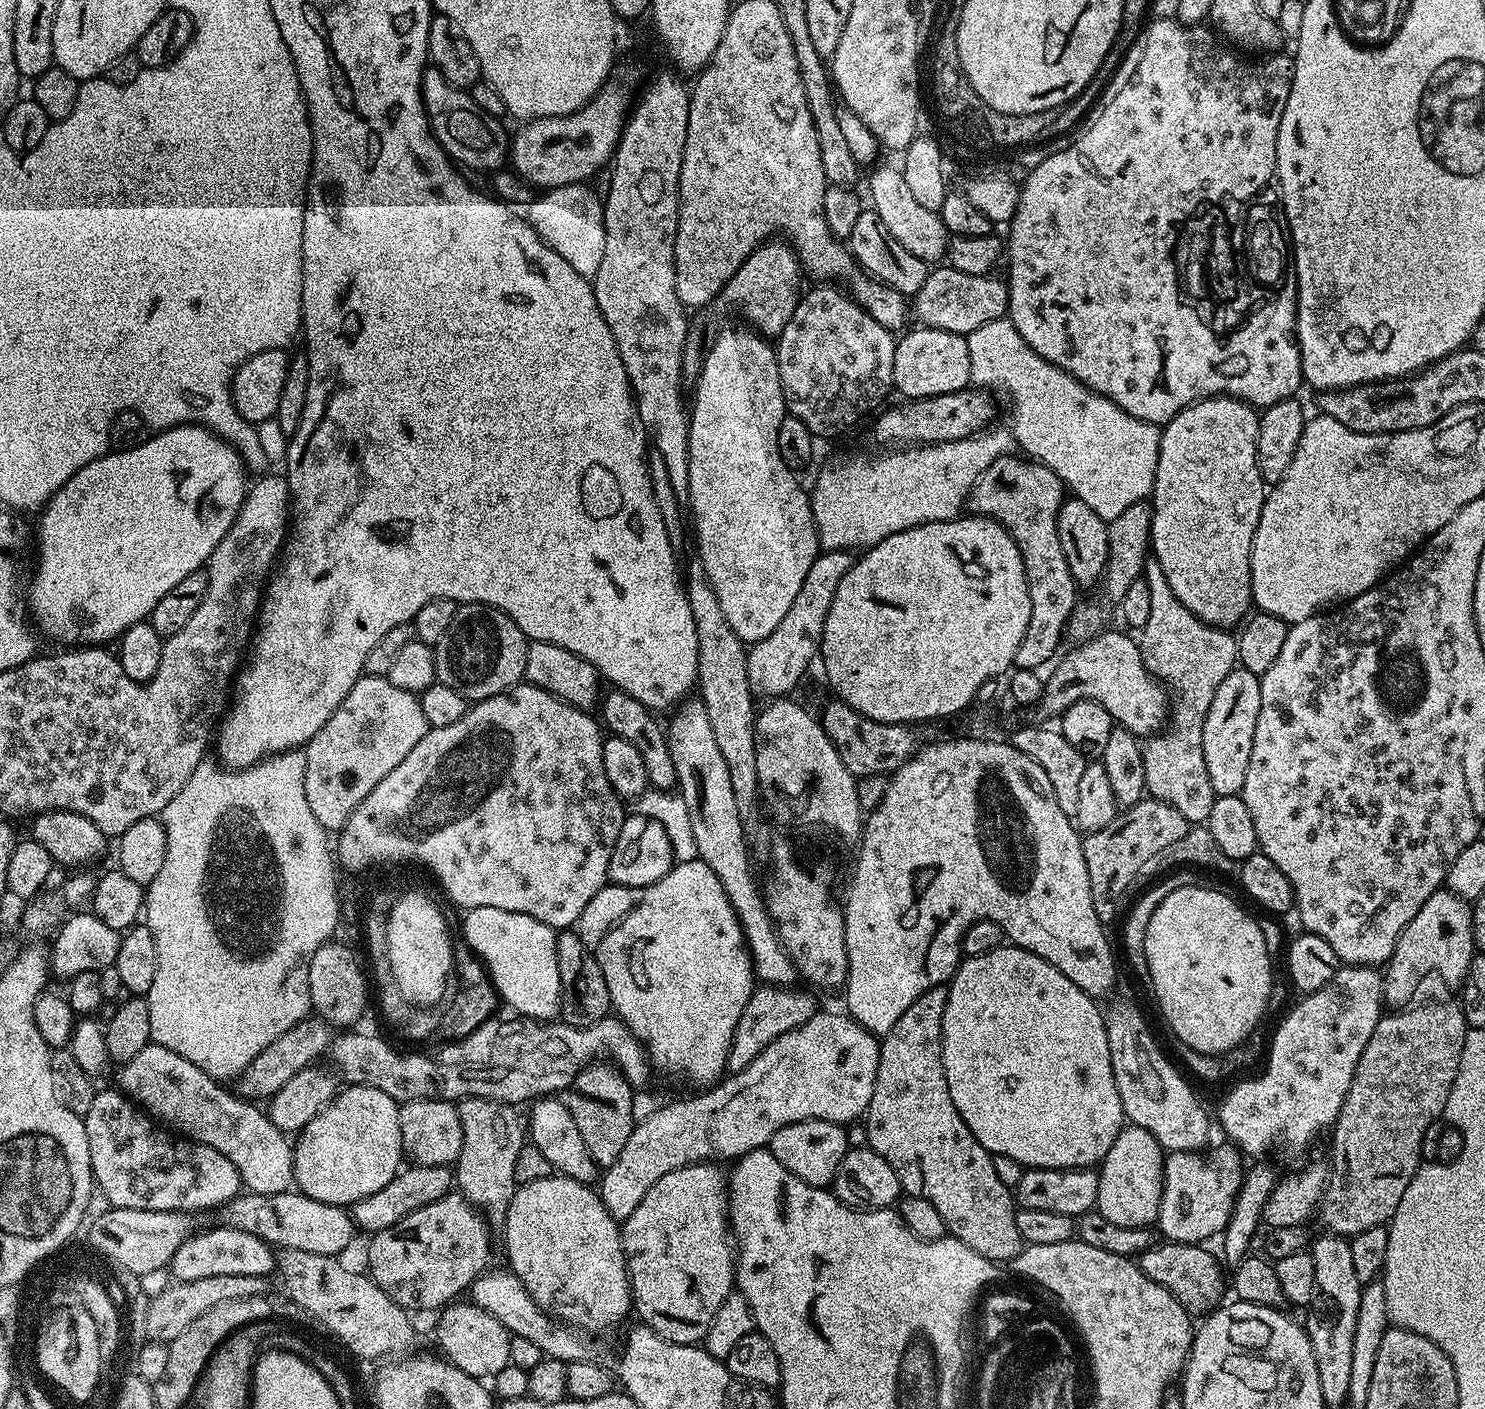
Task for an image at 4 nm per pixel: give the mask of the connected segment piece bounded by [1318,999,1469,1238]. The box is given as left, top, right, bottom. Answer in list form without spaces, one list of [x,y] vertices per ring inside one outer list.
[[[1455,999],[1440,1000],[1437,1004],[1416,1004],[1392,1010],[1392,1013],[1381,1015],[1378,1026],[1374,1026],[1374,1034],[1370,1034],[1370,1042],[1366,1042],[1366,1050],[1362,1050],[1362,1058],[1358,1060],[1358,1070],[1354,1072],[1354,1082],[1350,1082],[1350,1090],[1346,1094],[1346,1102],[1335,1124],[1330,1129],[1332,1136],[1332,1160],[1330,1171],[1324,1186],[1324,1197],[1320,1199],[1318,1220],[1325,1224],[1327,1231],[1336,1238],[1351,1238],[1357,1236],[1362,1230],[1370,1230],[1379,1224],[1387,1225],[1391,1220],[1394,1210],[1398,1210],[1398,1202],[1402,1202],[1402,1194],[1406,1194],[1406,1186],[1410,1186],[1410,1178],[1420,1169],[1422,1159],[1422,1138],[1425,1137],[1426,1128],[1432,1120],[1443,1117],[1446,1098],[1450,1098],[1450,1090],[1454,1086],[1454,1078],[1458,1078],[1458,1062],[1462,1062],[1462,1046],[1466,1042],[1468,1023],[1464,1017],[1464,1009]]]

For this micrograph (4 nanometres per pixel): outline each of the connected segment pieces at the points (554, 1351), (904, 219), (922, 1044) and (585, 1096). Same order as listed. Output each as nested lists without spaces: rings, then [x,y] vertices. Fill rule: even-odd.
[[[510,1270],[492,1271],[485,1271],[483,1276],[479,1276],[472,1283],[471,1303],[477,1304],[479,1308],[486,1310],[494,1318],[498,1318],[498,1322],[502,1322],[502,1326],[508,1329],[512,1336],[521,1336],[529,1342],[535,1342],[538,1350],[542,1350],[549,1360],[571,1362],[585,1359],[586,1352],[580,1345],[581,1333],[579,1331],[568,1326],[558,1326],[553,1317],[540,1309],[538,1302],[534,1302],[534,1298],[526,1290],[526,1286],[522,1286],[522,1282]]]
[[[884,164],[881,168],[871,169],[872,177],[868,180],[868,192],[872,195],[871,211],[882,218],[886,230],[890,230],[898,243],[905,250],[910,250],[919,260],[925,262],[940,262],[945,259],[950,243],[950,234],[942,222],[939,212],[926,210],[914,198],[913,192],[906,187],[906,178],[899,167],[892,164]]]
[[[941,986],[926,990],[926,994],[922,994],[922,998],[914,998],[914,1002],[910,1002],[910,1007],[902,1014],[902,1018],[898,1018],[898,1022],[894,1022],[894,1026],[890,1026],[890,1030],[880,1040],[878,1078],[874,1082],[874,1094],[870,1098],[870,1106],[862,1120],[862,1127],[867,1133],[866,1144],[867,1147],[873,1148],[882,1158],[886,1158],[890,1170],[894,1170],[894,1174],[898,1174],[900,1187],[907,1195],[926,1198],[926,1202],[930,1202],[930,1206],[934,1206],[934,1210],[938,1210],[945,1229],[951,1235],[955,1236],[956,1239],[966,1246],[970,1246],[970,1250],[982,1254],[982,1258],[993,1262],[1001,1262],[1000,1260],[1011,1262],[1016,1259],[1022,1247],[1022,1241],[1018,1234],[1018,1222],[1016,1221],[1018,1208],[1014,1203],[1013,1193],[1006,1186],[1002,1186],[998,1173],[994,1171],[992,1153],[985,1150],[982,1142],[978,1142],[978,1138],[974,1138],[970,1126],[966,1126],[966,1122],[962,1122],[962,1114],[958,1114],[958,1106],[954,1106],[954,1098],[950,1098],[950,1086],[946,1086],[946,1074],[944,1073],[944,1063],[942,1062],[942,1042],[940,1039],[942,1038],[942,1014],[946,1010],[947,997],[947,987]]]
[[[593,1062],[583,1068],[567,1093],[568,1109],[597,1169],[603,1170],[618,1162],[618,1154],[622,1154],[622,1146],[626,1146],[626,1138],[630,1138],[634,1127],[632,1095],[634,1089],[624,1073],[608,1062]]]

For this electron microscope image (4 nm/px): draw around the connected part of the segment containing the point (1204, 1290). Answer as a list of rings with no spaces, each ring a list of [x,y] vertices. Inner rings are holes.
[[[1160,1242],[1157,1248],[1156,1245],[1150,1246],[1138,1257],[1138,1263],[1146,1278],[1170,1290],[1170,1294],[1178,1298],[1180,1305],[1196,1318],[1203,1317],[1209,1310],[1215,1309],[1221,1303],[1220,1295],[1224,1292],[1225,1269],[1221,1261],[1217,1257],[1216,1261],[1204,1248],[1207,1247],[1200,1244]]]

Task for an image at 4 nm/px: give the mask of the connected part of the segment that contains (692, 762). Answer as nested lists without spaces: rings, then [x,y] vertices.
[[[698,698],[685,699],[671,716],[672,721],[666,724],[668,749],[674,758],[680,797],[686,802],[686,810],[690,810],[690,822],[694,822],[698,859],[718,874],[718,882],[722,882],[722,890],[726,890],[726,898],[730,898],[730,906],[734,906],[744,943],[748,945],[748,955],[752,957],[755,979],[760,984],[795,985],[798,980],[796,967],[780,944],[776,926],[764,905],[761,885],[758,880],[756,884],[752,877],[752,864],[748,861],[750,845],[730,786],[730,770],[718,751],[718,742],[714,742],[714,730],[710,730],[710,718],[706,718],[704,703]]]

